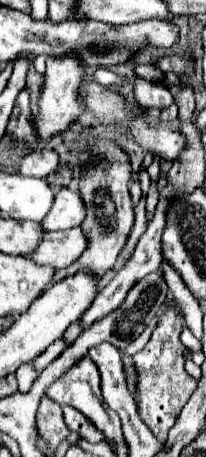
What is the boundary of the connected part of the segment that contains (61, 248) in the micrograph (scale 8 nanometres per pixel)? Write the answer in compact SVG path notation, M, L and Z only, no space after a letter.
M79 228L59 230L59 232L45 232L39 248L29 254L31 260L37 264L49 264L53 268L67 268L71 266L81 252L87 248L87 238Z

